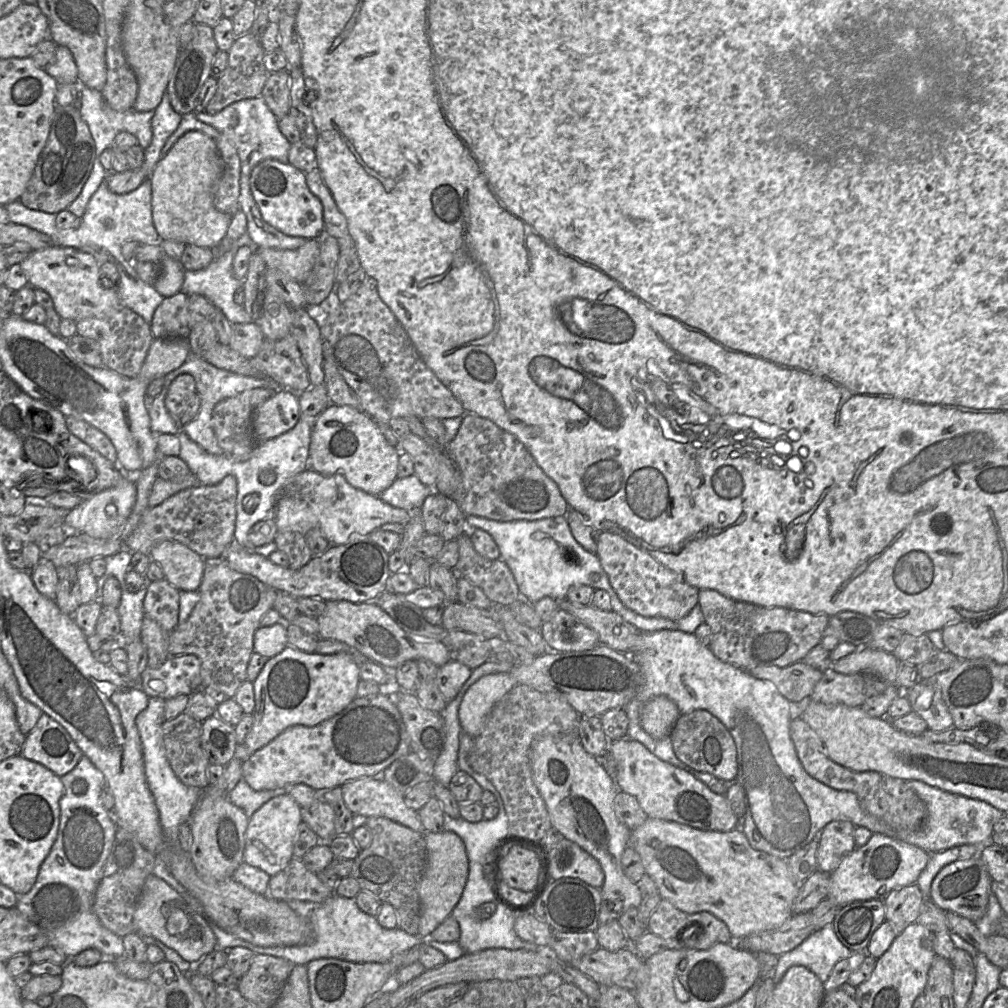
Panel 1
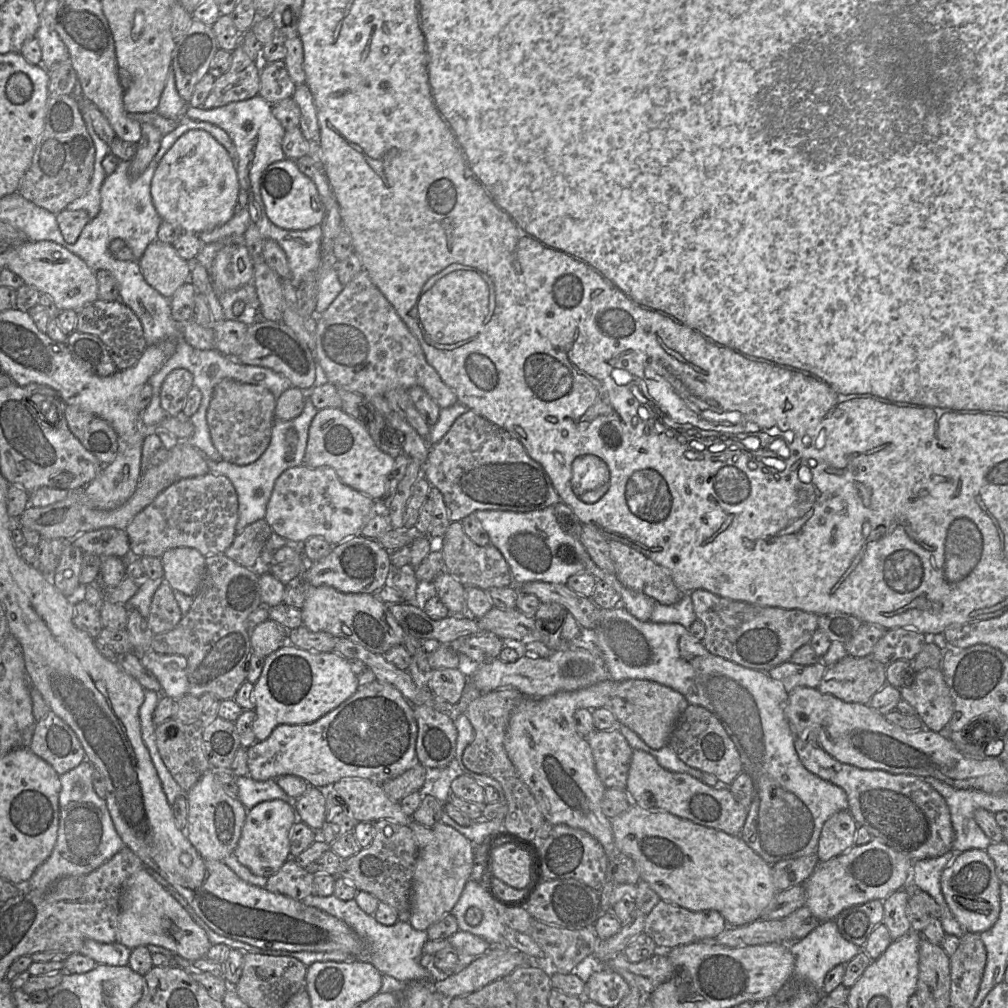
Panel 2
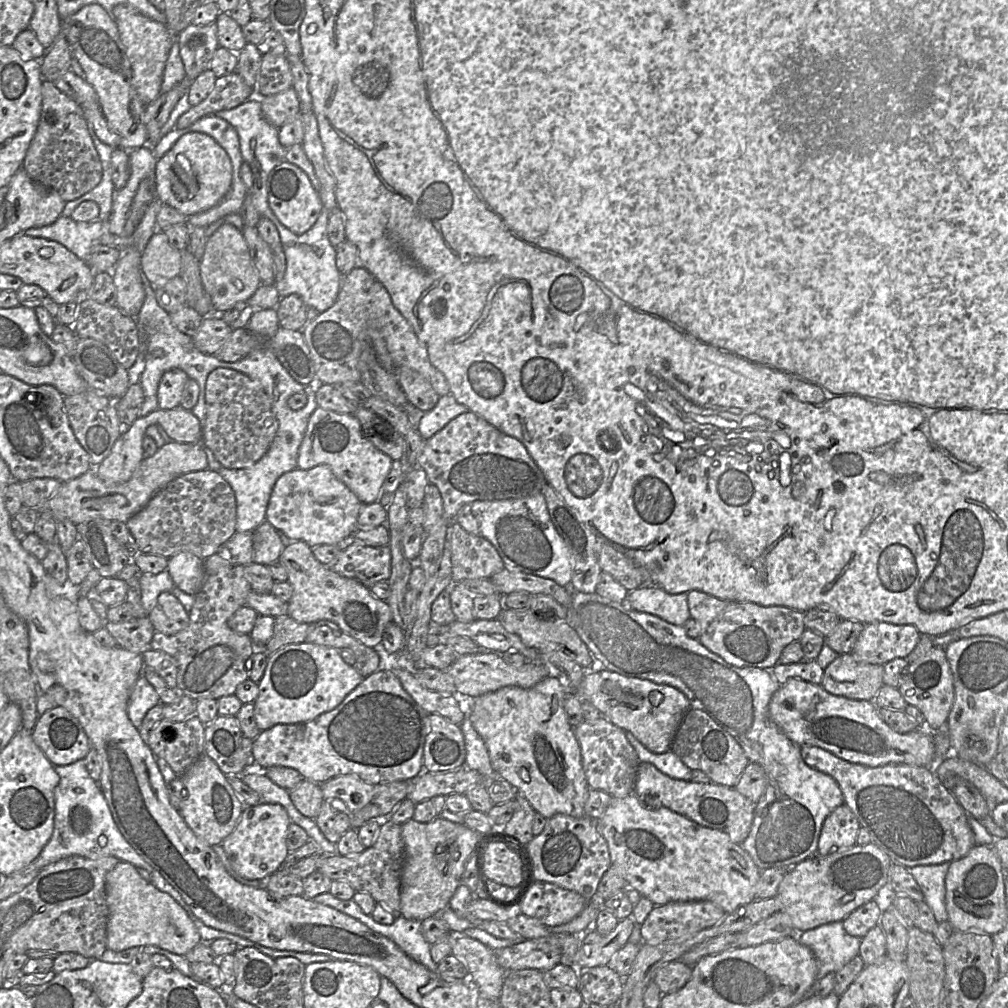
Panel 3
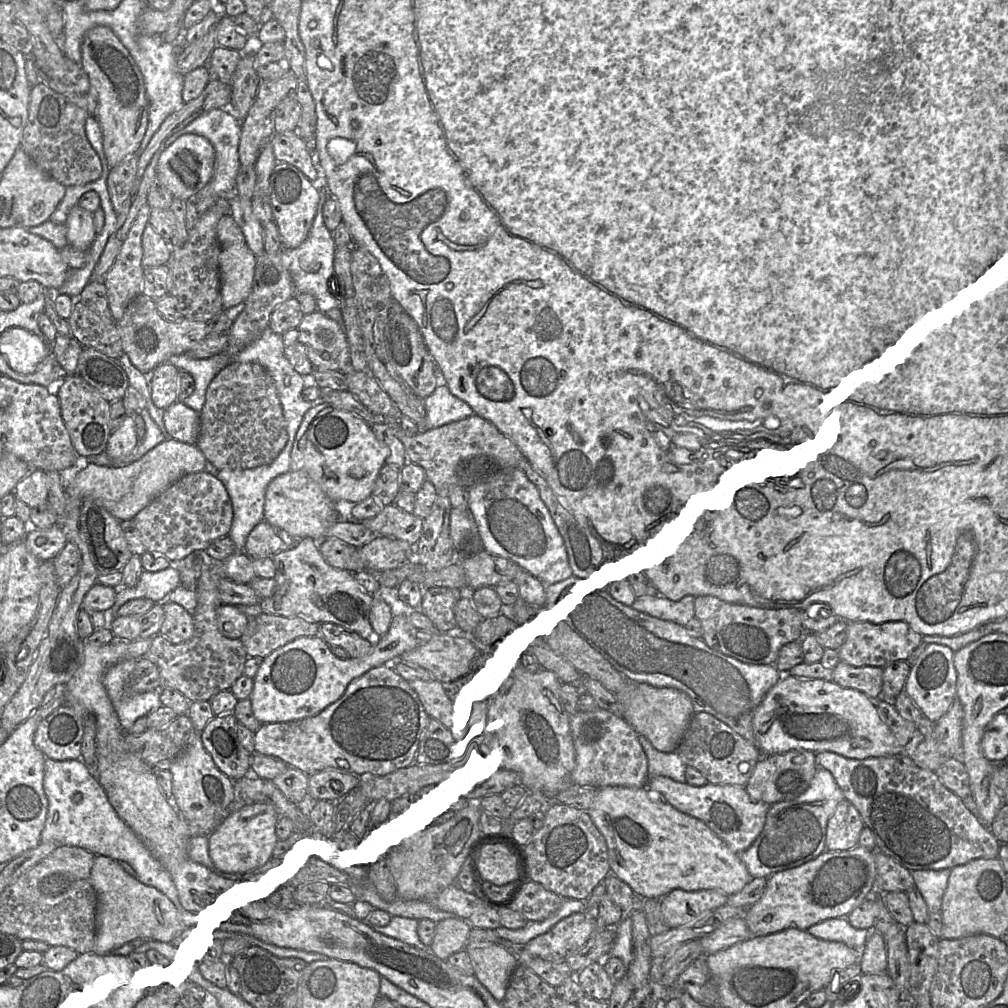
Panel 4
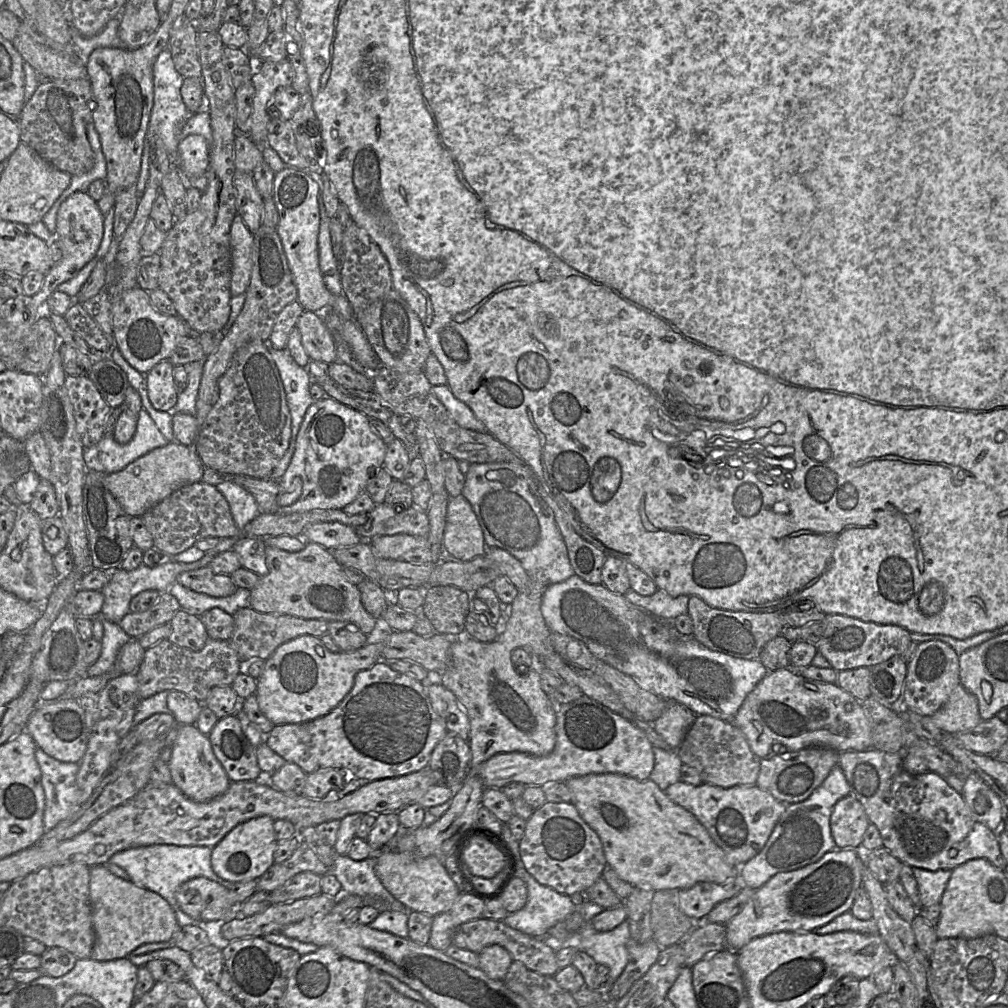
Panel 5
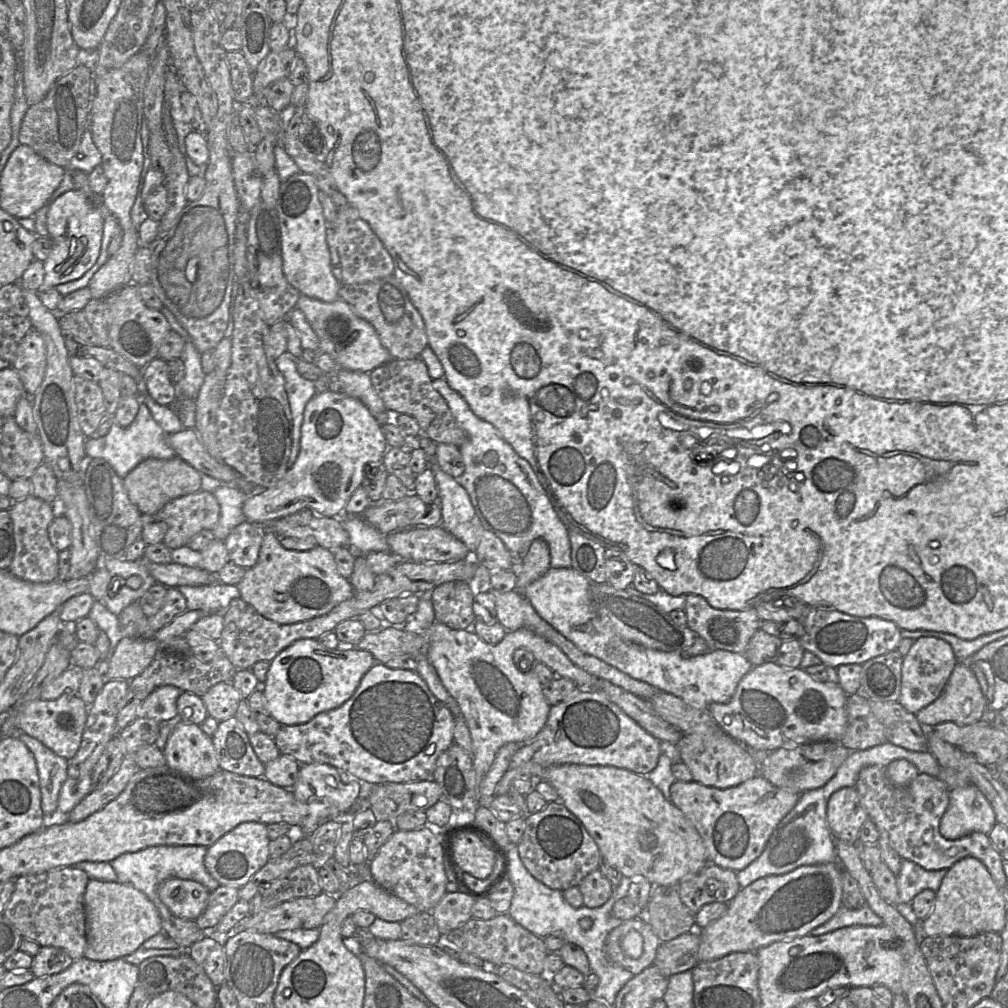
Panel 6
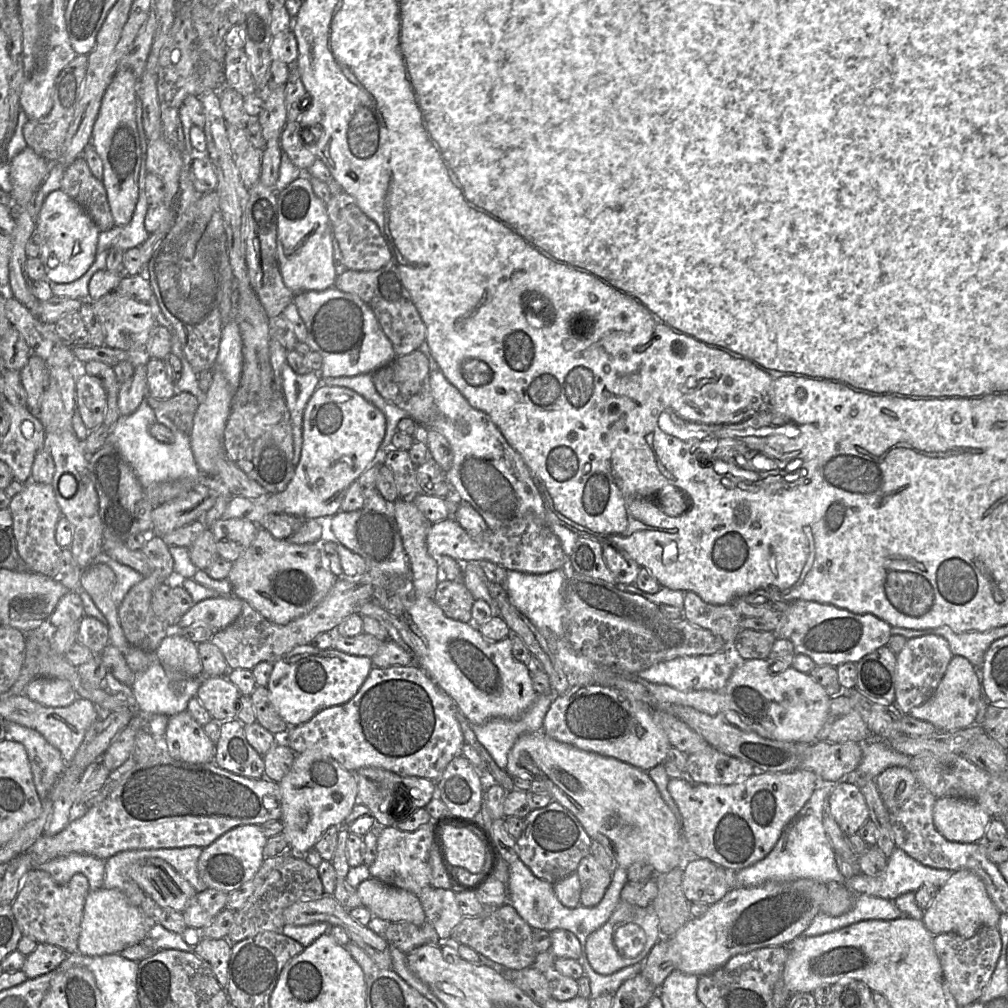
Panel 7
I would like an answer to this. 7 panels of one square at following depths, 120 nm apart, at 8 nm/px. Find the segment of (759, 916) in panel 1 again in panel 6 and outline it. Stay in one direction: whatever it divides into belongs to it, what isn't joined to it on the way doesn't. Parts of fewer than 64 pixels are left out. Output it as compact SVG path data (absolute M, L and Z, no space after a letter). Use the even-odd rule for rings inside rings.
M527 763L519 768L508 768L496 784L495 795L507 794L512 781L517 778L549 782L556 789L559 800L583 823L594 839L602 860L616 868L625 878L645 878L653 886L678 885L709 863L706 847L695 826L643 775L614 766L564 764L544 768L535 763Z

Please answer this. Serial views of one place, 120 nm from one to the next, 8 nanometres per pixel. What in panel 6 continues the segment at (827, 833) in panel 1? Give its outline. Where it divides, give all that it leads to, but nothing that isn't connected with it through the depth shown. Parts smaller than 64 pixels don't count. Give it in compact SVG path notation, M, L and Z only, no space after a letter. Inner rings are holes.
M855 787L841 788L829 798L827 822L835 840L856 845L860 830L868 819Z

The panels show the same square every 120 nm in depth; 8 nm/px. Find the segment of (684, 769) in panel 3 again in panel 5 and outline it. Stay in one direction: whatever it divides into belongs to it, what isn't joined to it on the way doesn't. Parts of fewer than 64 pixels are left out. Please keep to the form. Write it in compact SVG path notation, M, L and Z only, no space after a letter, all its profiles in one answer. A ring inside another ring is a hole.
M653 746L653 752L655 765L649 779L665 792L670 785L681 781L681 767L684 763L677 750L663 750Z

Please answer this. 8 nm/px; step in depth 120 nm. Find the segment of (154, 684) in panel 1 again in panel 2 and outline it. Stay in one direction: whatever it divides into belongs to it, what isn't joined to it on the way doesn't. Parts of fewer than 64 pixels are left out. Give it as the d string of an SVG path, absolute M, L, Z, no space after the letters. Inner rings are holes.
M149 650L139 656L143 666L161 685L161 696L179 699L188 692L187 660L178 654L159 654Z

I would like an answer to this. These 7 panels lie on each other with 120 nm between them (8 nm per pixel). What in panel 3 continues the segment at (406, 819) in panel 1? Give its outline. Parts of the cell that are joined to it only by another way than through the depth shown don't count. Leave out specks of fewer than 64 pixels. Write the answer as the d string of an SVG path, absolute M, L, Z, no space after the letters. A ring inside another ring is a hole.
M338 776L320 784L324 800L342 800L349 813L366 806L374 796L375 786L356 776Z

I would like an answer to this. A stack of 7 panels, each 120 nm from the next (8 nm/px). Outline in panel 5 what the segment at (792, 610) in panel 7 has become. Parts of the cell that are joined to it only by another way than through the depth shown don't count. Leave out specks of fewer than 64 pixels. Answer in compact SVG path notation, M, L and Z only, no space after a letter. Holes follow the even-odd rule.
M827 614L821 622L824 632L814 645L837 672L872 667L901 655L912 642L910 632L898 625L876 624L841 614Z

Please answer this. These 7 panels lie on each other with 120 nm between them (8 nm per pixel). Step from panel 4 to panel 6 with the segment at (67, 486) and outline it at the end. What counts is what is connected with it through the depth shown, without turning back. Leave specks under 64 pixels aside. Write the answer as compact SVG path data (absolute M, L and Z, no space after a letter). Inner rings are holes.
M179 456L171 459L148 458L140 462L124 478L130 501L141 514L155 514L168 502L201 490L201 473Z

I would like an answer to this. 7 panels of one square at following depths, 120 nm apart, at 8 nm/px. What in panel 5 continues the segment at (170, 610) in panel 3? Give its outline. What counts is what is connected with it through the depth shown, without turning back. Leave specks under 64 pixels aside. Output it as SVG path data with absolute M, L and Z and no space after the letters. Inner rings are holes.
M180 608L169 623L170 642L194 651L199 651L205 646L209 636L200 617Z

